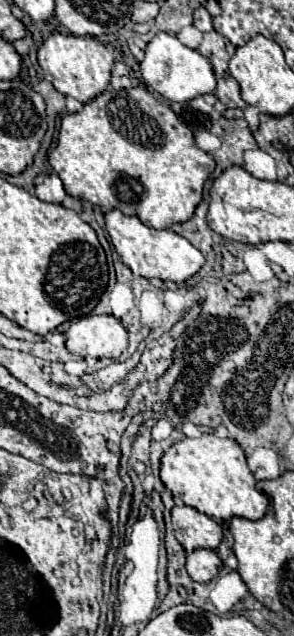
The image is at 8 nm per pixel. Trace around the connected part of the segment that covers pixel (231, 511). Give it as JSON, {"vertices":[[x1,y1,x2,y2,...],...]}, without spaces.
{"vertices":[[202,433,200,437,184,437,174,443,162,457,160,465,162,483,180,497,186,505,214,519,262,519,268,507,268,497,256,489,256,479,246,465,244,451,234,439,222,439,214,433]]}

